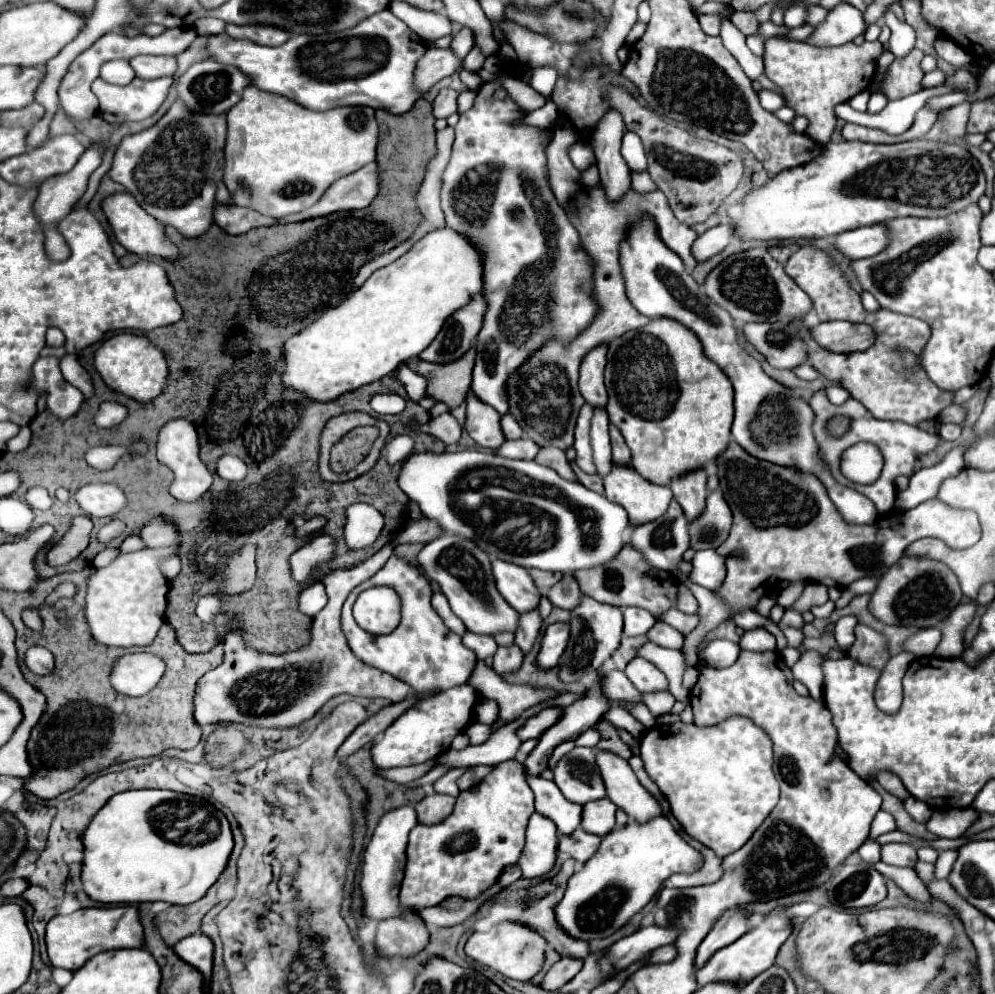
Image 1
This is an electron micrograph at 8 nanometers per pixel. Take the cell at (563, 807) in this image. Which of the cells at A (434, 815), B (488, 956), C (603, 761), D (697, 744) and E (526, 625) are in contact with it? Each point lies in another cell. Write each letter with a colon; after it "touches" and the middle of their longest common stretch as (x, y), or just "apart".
A: apart
B: apart
C: apart
D: apart
E: apart

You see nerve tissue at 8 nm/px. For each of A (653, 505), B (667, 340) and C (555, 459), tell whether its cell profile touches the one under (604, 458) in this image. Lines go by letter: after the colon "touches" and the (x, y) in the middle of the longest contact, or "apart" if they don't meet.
A: touches (608, 471)
B: touches (606, 414)
C: apart

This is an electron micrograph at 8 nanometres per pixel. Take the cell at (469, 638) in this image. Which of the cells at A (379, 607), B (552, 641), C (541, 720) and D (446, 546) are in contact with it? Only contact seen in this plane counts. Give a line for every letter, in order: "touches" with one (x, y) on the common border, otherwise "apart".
A: apart
B: apart
C: apart
D: touches (480, 633)

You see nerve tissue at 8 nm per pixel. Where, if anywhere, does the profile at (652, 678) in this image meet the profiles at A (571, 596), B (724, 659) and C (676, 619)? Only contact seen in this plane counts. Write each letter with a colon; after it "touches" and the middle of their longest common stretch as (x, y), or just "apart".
A: apart
B: apart
C: apart

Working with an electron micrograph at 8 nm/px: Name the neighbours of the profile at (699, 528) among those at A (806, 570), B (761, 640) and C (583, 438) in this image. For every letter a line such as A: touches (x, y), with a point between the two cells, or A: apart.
A: touches (731, 513)
B: apart
C: apart

